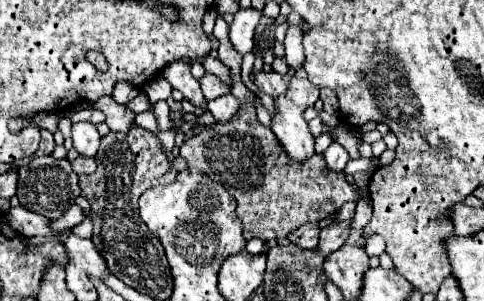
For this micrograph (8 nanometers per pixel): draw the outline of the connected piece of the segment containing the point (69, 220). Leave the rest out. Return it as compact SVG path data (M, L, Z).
M73 206L73 208L69 208L69 210L65 212L65 216L61 216L59 220L53 220L53 222L51 222L51 228L61 228L61 230L65 230L65 228L73 228L73 226L81 224L83 220L85 220L83 210L81 210L79 206Z

